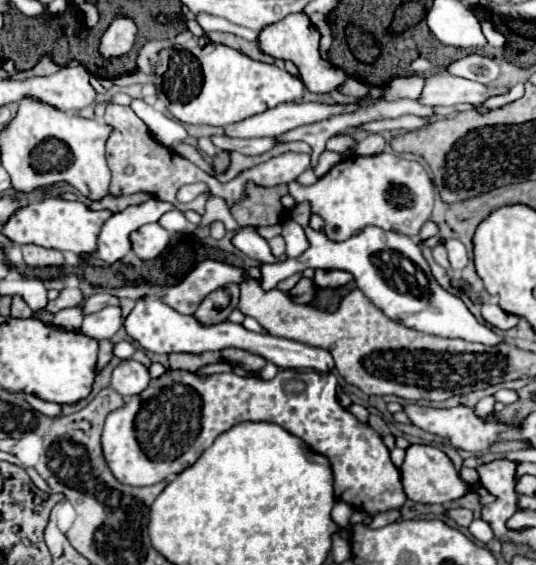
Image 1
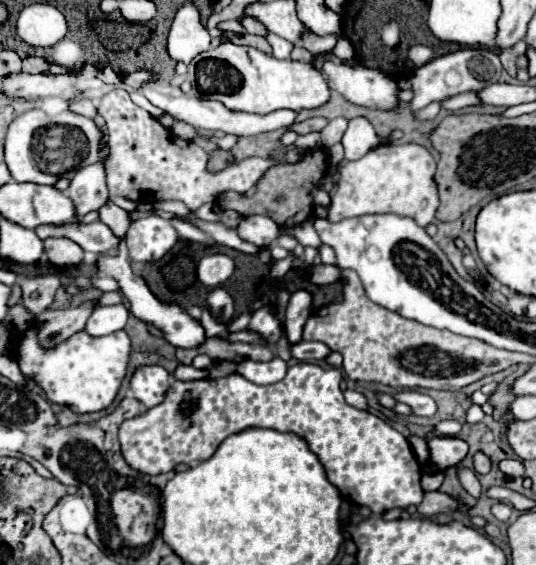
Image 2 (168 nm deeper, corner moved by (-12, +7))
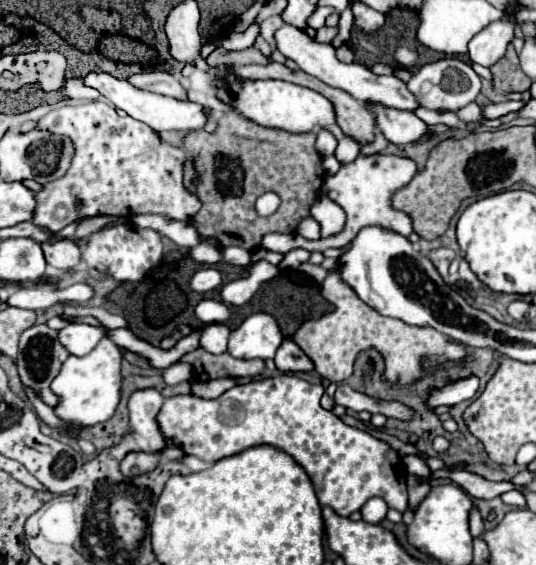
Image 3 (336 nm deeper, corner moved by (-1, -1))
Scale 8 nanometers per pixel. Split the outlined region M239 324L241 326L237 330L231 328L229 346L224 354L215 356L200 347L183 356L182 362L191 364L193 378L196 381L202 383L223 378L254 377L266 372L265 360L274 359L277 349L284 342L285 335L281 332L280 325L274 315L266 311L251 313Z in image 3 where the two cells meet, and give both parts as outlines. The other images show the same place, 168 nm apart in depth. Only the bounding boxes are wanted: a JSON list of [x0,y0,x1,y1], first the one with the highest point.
[[227,311,285,359],[182,347,266,383]]

